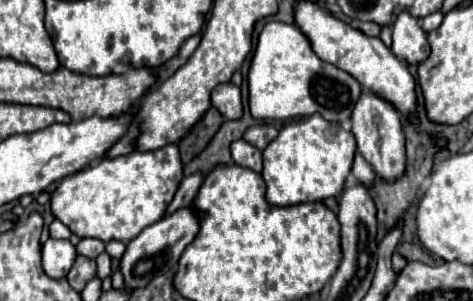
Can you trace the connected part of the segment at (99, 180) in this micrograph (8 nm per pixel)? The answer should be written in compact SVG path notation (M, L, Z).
M175 144L153 152L131 152L83 168L63 178L51 196L51 212L79 238L97 238L103 242L129 242L137 234L165 216L169 202L183 178L183 164Z

